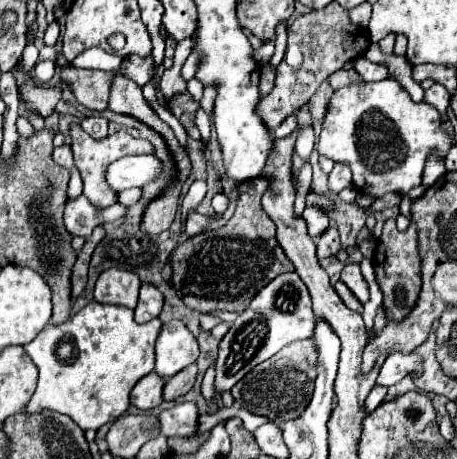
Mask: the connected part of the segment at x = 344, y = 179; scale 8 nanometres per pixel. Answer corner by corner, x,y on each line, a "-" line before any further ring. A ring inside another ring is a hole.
336,163
334,169
332,169
332,173
330,173
330,177
328,177
328,187
330,187
330,191
332,191
332,193
340,193
344,187
350,187
350,185
352,185
350,177
352,177
352,173
350,173
348,165

